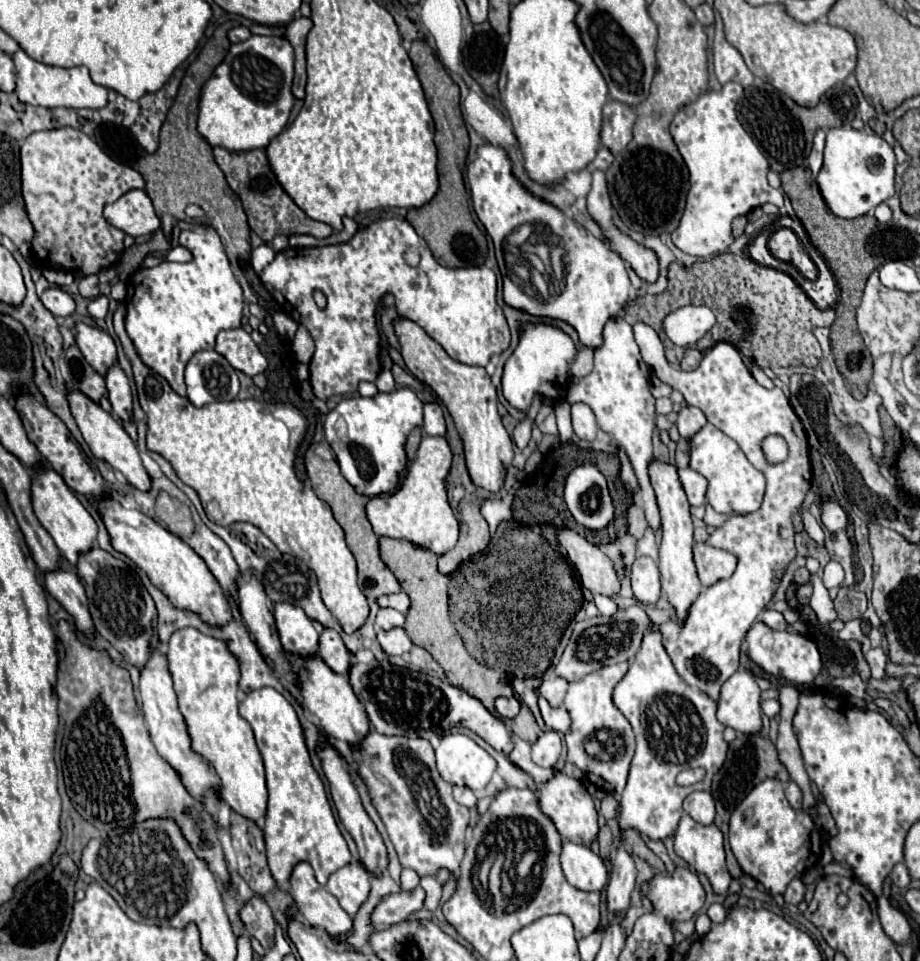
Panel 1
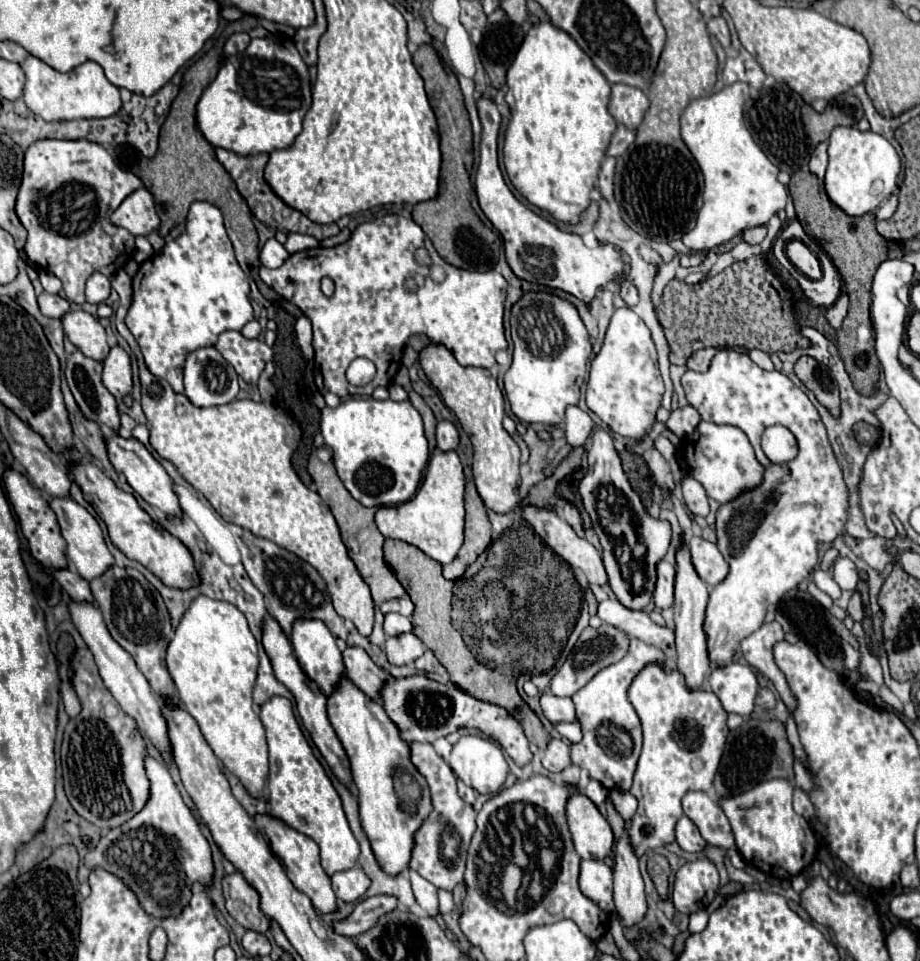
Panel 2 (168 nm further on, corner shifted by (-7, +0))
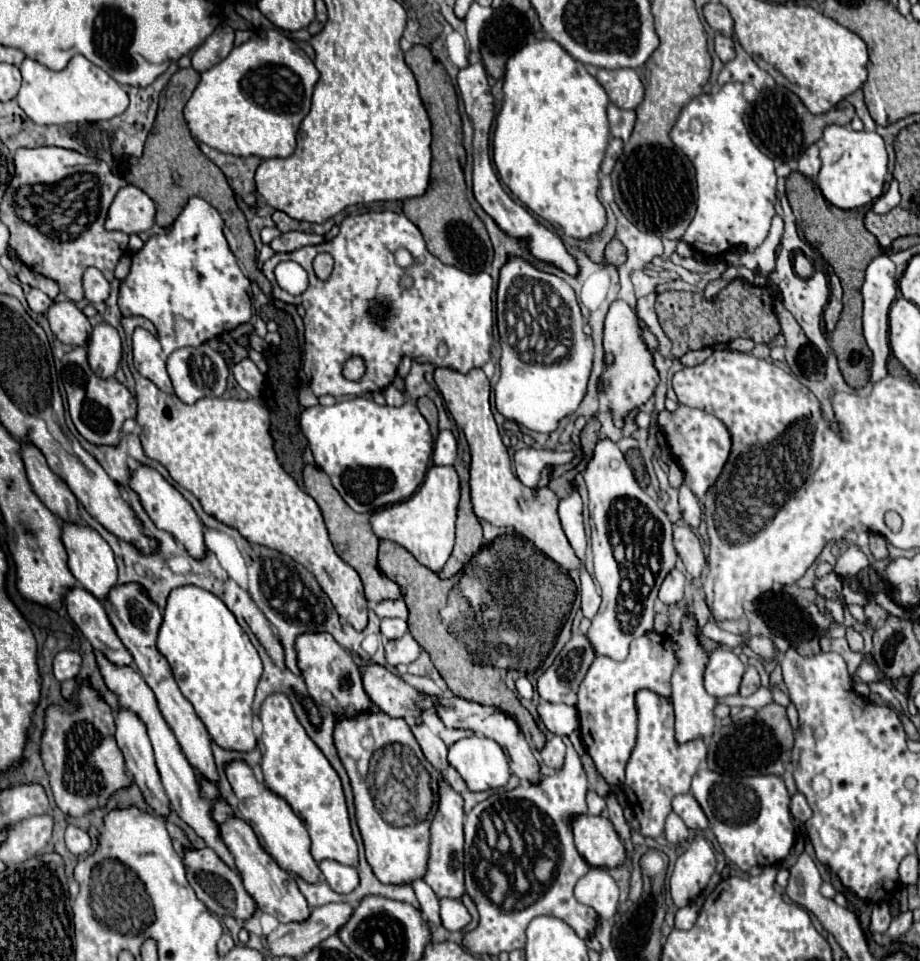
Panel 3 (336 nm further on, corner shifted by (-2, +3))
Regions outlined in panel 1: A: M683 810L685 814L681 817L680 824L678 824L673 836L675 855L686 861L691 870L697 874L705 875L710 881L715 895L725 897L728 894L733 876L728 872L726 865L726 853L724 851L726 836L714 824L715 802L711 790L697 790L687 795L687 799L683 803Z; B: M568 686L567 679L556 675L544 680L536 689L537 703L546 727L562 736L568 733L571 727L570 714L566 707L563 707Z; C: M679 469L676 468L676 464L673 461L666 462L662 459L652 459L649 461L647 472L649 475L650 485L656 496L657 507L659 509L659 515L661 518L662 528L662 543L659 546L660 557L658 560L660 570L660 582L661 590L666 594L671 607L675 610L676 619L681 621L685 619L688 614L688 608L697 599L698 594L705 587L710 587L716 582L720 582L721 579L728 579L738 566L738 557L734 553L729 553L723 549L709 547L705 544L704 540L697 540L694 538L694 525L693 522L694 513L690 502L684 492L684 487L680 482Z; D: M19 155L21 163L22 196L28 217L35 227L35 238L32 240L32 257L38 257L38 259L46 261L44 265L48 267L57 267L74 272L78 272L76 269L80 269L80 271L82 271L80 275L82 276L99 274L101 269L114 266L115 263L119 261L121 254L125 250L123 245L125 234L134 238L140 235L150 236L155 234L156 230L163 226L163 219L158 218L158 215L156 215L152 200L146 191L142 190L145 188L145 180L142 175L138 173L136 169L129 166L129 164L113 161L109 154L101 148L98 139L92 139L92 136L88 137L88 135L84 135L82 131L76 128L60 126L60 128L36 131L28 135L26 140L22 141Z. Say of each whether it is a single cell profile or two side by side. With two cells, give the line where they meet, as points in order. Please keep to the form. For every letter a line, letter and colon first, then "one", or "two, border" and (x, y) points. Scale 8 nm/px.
A: two, border (685, 814), (689, 814), (703, 824), (713, 824)
B: two, border (538, 695), (541, 694), (553, 706), (562, 705)
C: two, border (696, 539), (692, 549), (693, 563), (697, 577), (703, 587)
D: two, border (141, 189), (128, 190), (102, 212), (103, 216), (124, 234)

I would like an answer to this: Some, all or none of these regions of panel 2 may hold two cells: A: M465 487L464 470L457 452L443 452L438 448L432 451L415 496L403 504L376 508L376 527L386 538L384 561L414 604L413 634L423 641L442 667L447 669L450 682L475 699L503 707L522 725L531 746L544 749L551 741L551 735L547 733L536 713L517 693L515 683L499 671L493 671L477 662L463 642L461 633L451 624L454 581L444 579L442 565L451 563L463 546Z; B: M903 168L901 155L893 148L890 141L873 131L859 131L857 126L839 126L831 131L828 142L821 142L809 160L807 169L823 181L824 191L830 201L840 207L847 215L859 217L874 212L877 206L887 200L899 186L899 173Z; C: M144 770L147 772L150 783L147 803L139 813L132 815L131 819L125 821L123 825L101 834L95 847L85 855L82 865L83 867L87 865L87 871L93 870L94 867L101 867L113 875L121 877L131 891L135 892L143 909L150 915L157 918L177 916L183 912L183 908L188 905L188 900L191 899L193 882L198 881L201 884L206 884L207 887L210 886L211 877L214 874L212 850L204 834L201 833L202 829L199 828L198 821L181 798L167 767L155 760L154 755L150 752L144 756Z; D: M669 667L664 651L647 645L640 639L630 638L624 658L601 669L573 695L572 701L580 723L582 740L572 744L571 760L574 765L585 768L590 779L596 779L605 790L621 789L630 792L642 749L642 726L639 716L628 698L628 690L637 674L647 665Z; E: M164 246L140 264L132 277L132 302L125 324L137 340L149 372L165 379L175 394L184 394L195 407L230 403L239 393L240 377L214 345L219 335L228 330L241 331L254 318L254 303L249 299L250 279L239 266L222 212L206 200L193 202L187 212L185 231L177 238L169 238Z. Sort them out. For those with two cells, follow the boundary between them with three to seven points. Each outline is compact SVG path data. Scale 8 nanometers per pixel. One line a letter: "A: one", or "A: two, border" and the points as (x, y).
A: two, border (386, 539), (392, 538), (408, 542), (441, 565)
B: two, border (828, 142), (827, 165), (823, 180)
C: one
D: one
E: two, border (213, 346), (196, 348), (184, 359), (182, 366), (184, 393)

